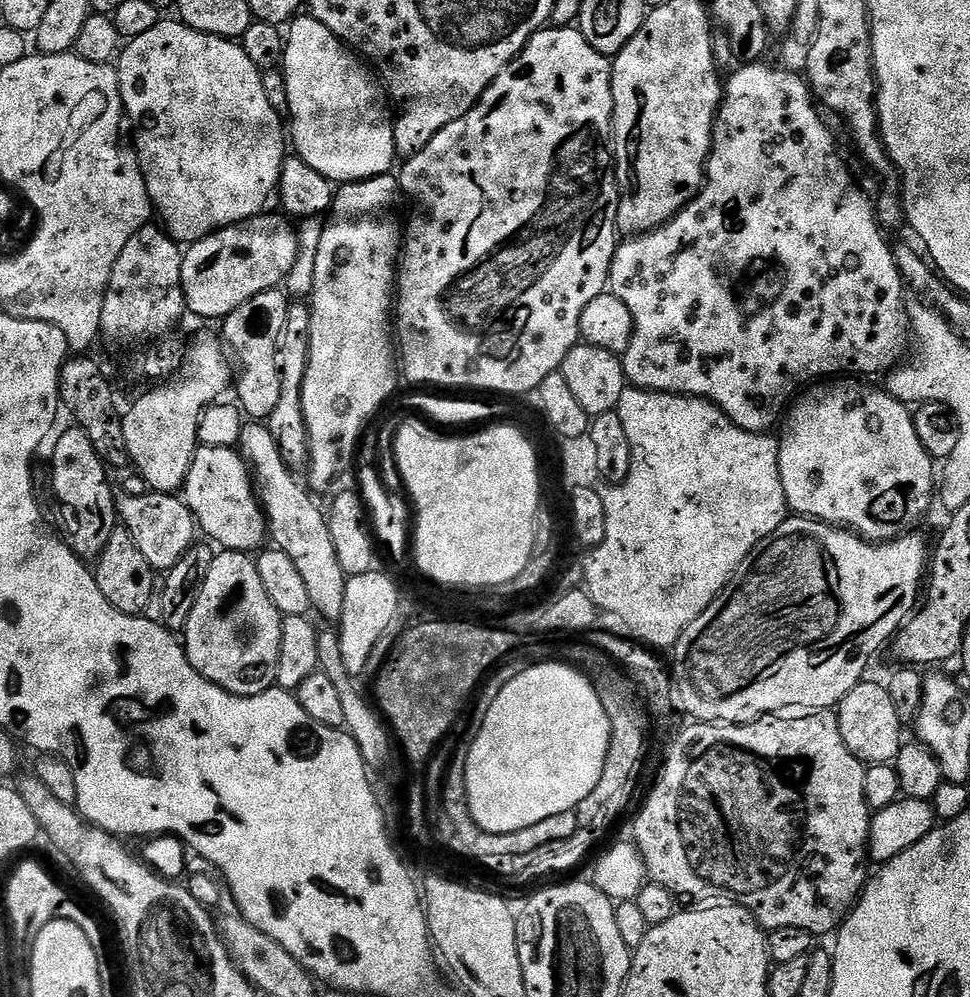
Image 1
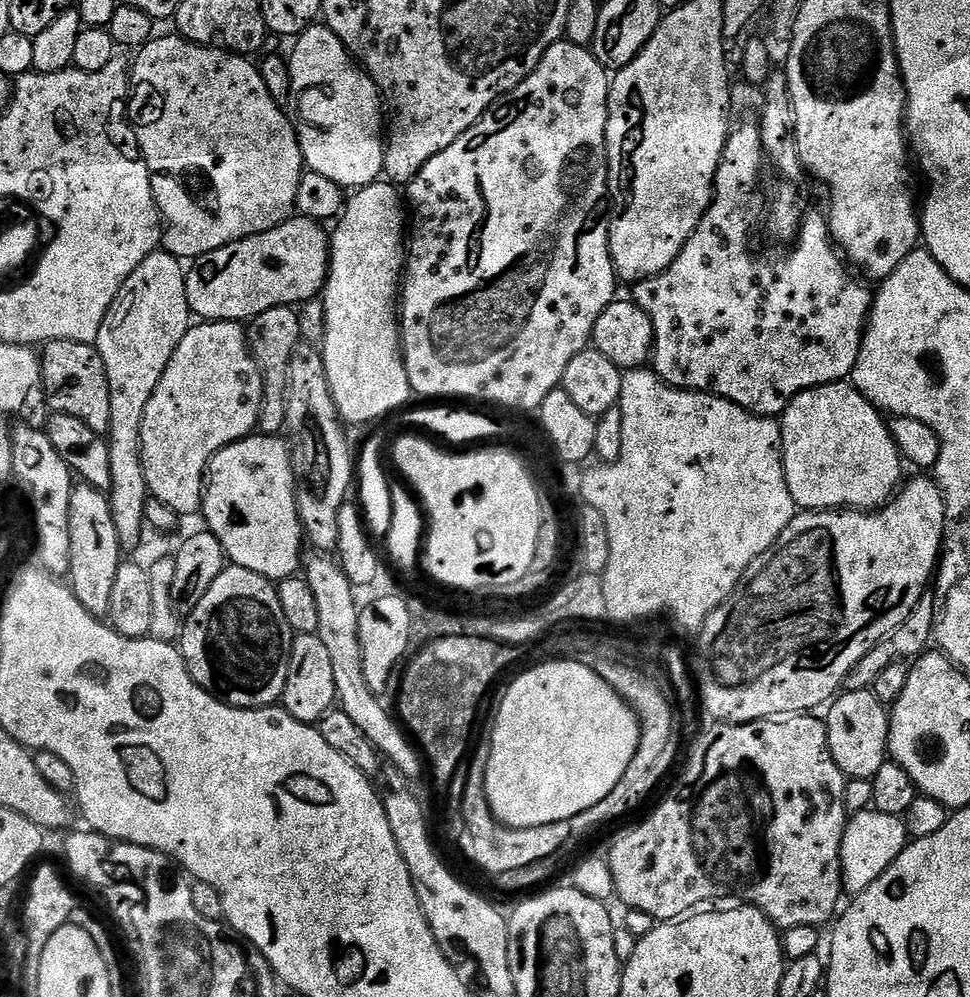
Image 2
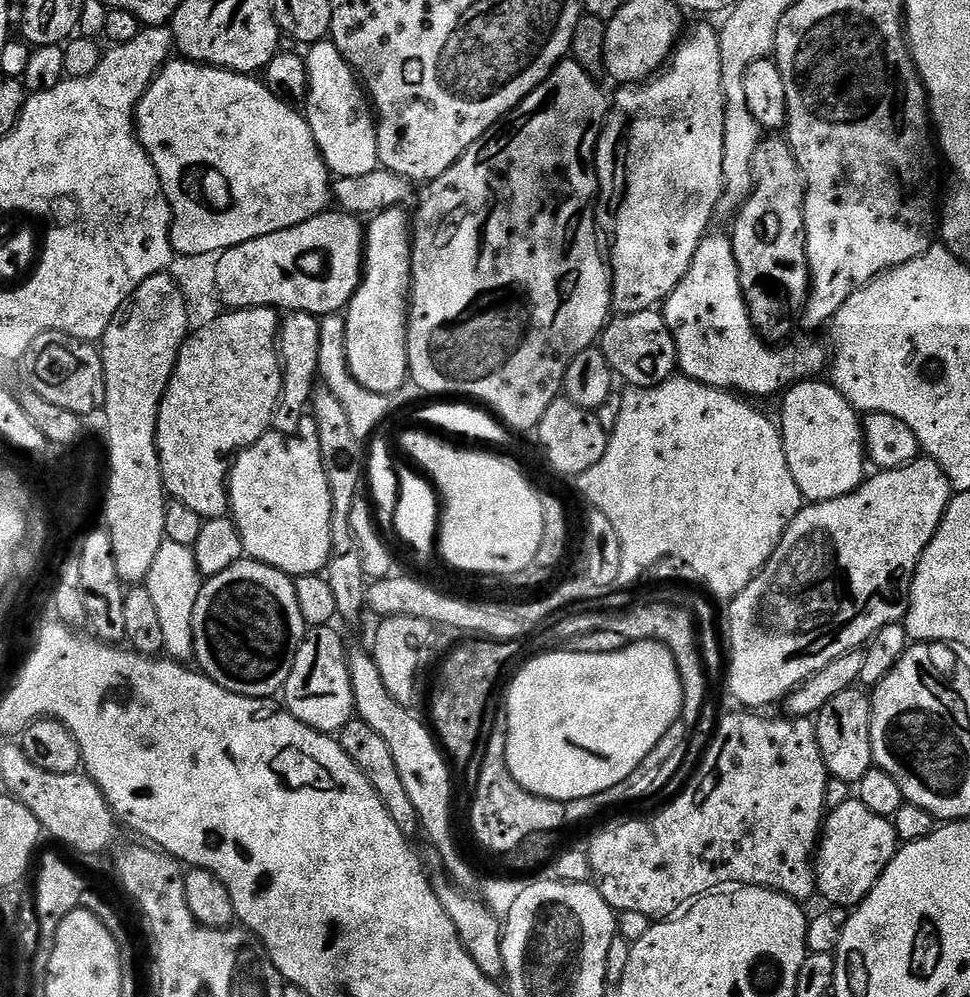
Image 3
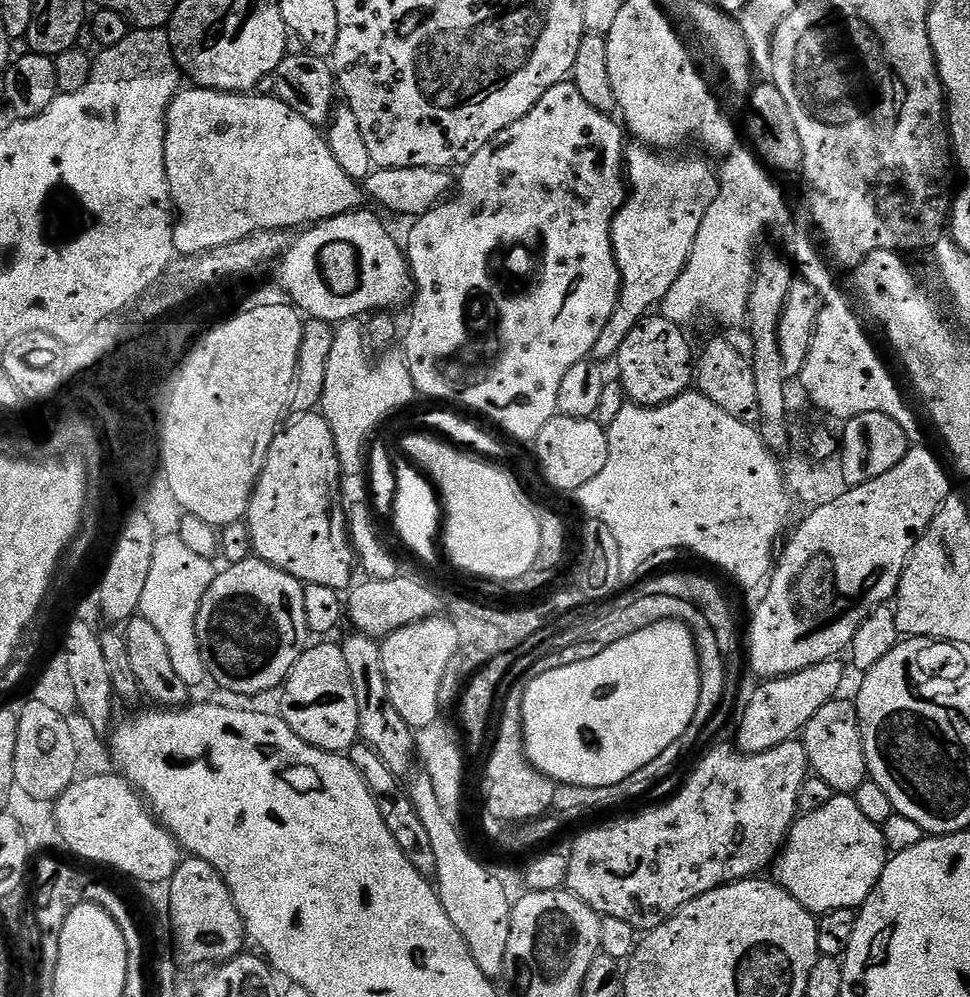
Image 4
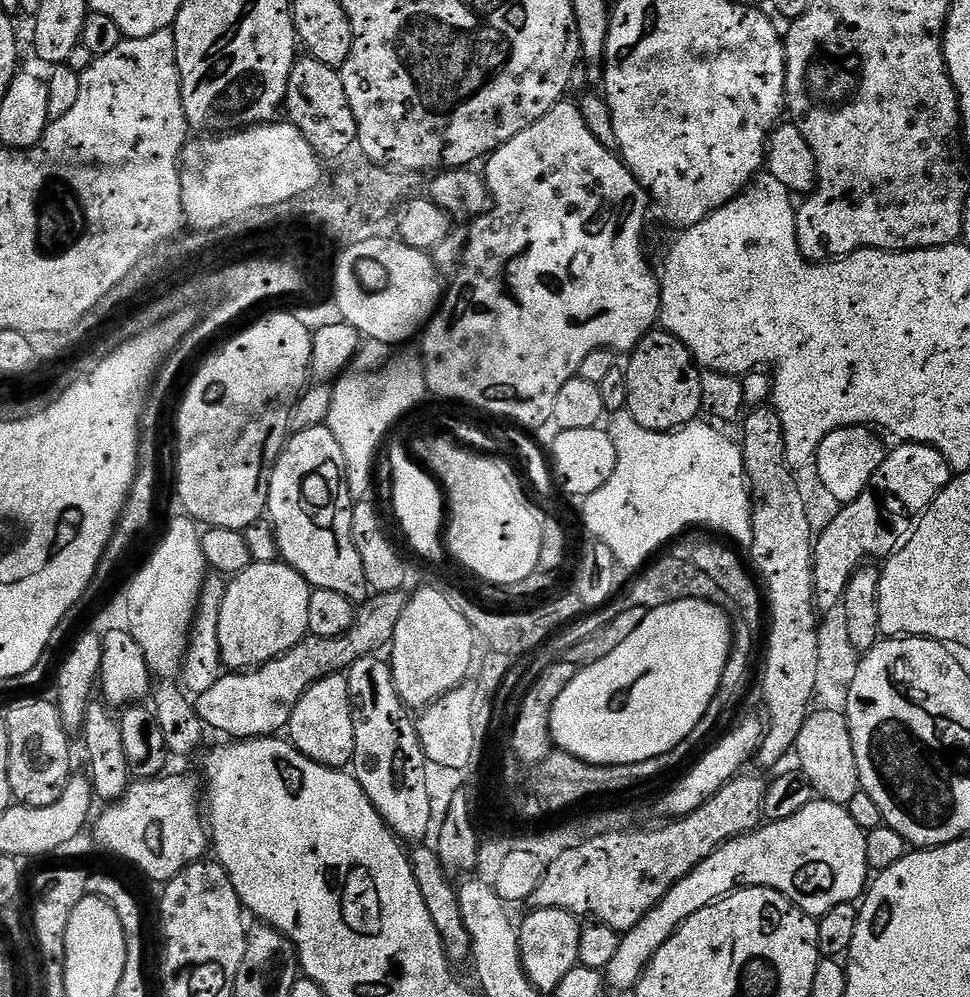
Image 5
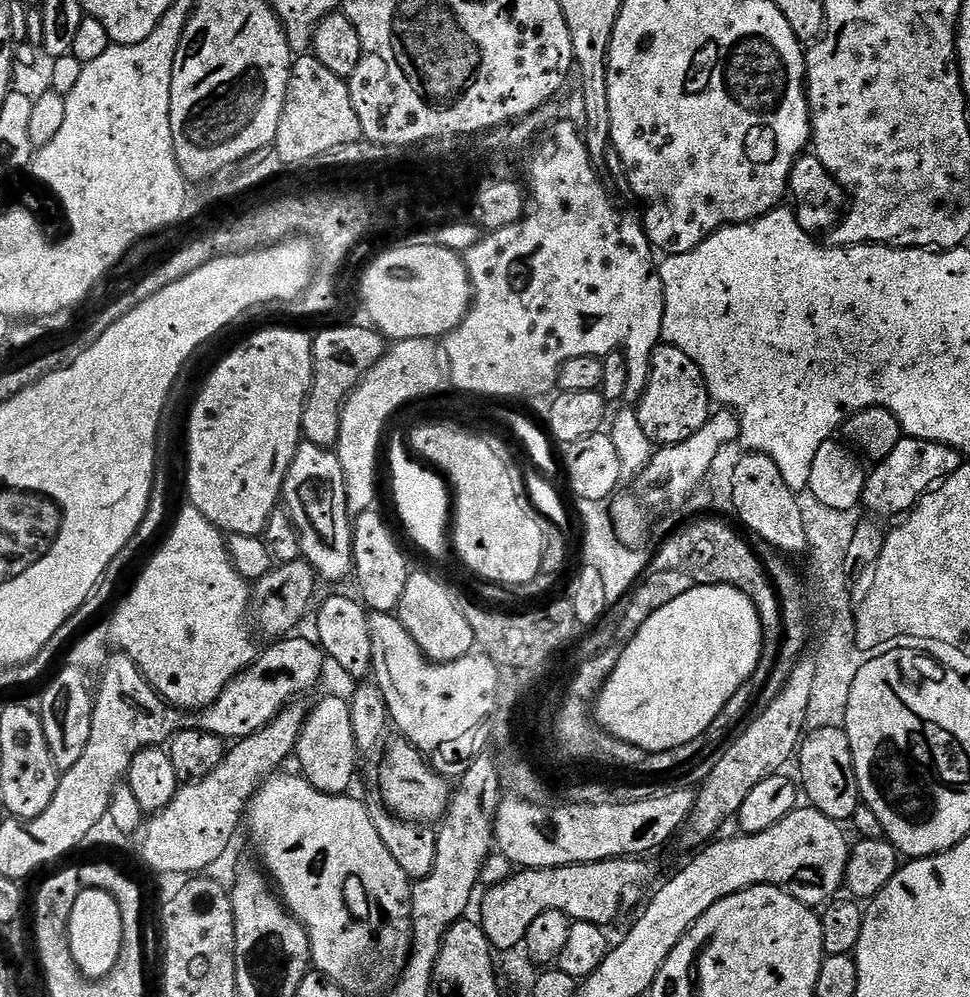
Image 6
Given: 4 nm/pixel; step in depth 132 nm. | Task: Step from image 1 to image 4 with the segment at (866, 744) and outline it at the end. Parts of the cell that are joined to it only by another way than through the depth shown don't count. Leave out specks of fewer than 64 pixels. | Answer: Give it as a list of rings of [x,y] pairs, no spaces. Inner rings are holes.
[[[834,699],[826,702],[814,718],[810,718],[802,733],[802,743],[808,755],[808,767],[836,794],[855,794],[858,786],[869,779],[868,763],[864,757],[860,719],[853,701]]]

